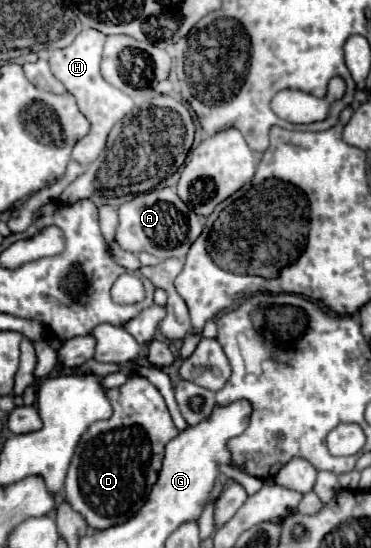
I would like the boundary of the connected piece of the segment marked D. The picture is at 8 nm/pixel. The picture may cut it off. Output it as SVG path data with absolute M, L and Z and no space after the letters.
M130 376L124 386L112 388L108 392L108 398L112 402L114 414L108 420L100 420L92 424L86 434L80 438L80 444L74 452L72 464L68 468L66 476L66 486L64 486L64 500L82 514L82 518L88 522L90 528L94 530L106 530L112 528L114 524L124 524L134 516L140 506L148 500L150 488L158 480L158 472L162 468L164 460L164 446L178 436L178 428L174 426L170 412L166 408L166 402L160 394L160 390L148 382L142 376Z

